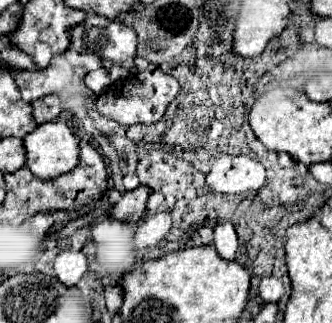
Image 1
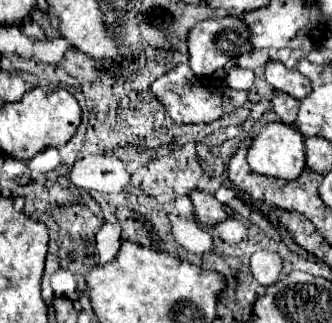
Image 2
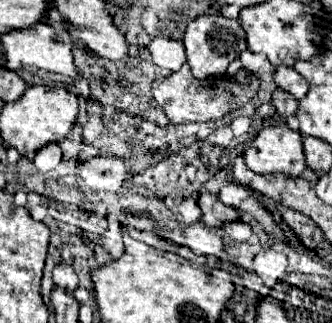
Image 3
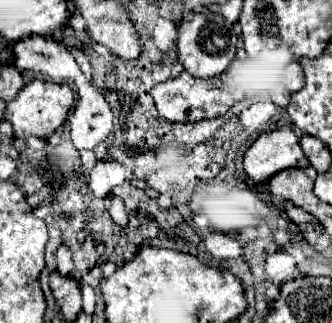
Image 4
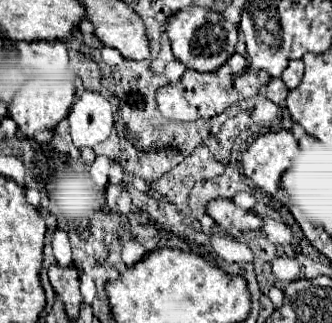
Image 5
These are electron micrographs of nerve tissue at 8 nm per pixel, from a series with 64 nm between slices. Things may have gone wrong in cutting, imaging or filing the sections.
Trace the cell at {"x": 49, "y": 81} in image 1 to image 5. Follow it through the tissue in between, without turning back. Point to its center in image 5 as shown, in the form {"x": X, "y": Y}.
{"x": 293, "y": 75}

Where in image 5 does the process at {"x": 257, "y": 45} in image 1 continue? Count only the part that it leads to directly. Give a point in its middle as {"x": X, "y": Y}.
{"x": 115, "y": 26}

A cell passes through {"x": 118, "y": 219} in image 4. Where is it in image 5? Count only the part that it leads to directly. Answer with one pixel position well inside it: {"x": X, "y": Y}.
{"x": 113, "y": 193}

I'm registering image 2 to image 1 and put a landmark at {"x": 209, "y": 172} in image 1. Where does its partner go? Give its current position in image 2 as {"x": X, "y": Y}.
{"x": 122, "y": 172}

